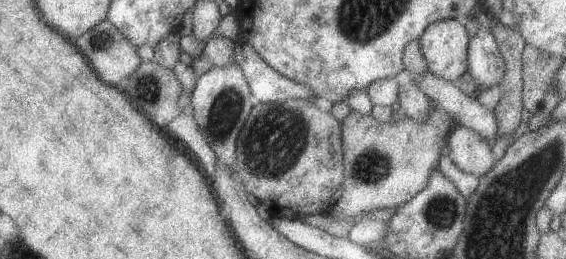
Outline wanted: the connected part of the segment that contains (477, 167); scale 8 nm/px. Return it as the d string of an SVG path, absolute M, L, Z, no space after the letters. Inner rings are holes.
M455 125L452 132L450 132L446 145L450 147L449 157L459 170L467 174L473 174L476 178L482 178L484 174L488 174L496 161L492 153L493 145L486 142L478 132L474 132L474 130L462 125Z

